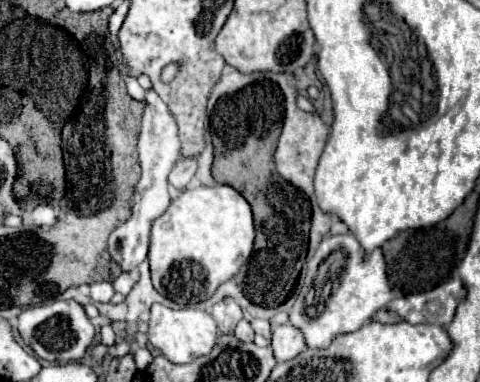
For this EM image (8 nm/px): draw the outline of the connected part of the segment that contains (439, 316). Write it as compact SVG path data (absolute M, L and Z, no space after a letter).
M450 277L448 281L440 283L440 289L392 299L386 309L380 309L380 313L374 315L374 319L384 323L440 323L446 327L452 323L456 307L464 301L464 297L464 283Z

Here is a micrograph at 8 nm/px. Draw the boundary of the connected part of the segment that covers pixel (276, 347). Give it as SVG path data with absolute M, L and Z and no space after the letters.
M284 323L272 331L272 351L278 363L294 359L304 349L304 337L300 337L300 331L292 329L292 325Z

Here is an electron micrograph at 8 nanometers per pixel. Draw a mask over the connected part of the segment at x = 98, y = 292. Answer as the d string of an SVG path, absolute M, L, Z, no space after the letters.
M102 281L102 283L92 283L90 285L90 297L98 303L98 301L110 301L112 299L112 295L114 295L114 287L112 287L112 283L108 283L108 281Z

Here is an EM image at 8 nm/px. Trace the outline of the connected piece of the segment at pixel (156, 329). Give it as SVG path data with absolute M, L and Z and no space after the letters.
M152 305L150 311L150 331L148 339L154 347L158 347L172 363L190 363L196 357L208 355L216 343L216 337L230 335L230 333L220 333L218 323L212 319L212 315L200 311L200 309L170 309L164 305Z

